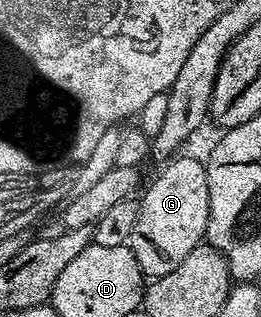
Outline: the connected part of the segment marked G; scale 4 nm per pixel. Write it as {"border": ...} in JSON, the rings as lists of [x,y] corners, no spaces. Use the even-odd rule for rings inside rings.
{"border":[[[177,155],[163,165],[164,168],[152,180],[152,185],[139,197],[140,209],[134,221],[130,247],[145,277],[155,278],[170,274],[194,246],[198,246],[208,234],[210,218],[210,190],[208,170],[203,159]]]}

